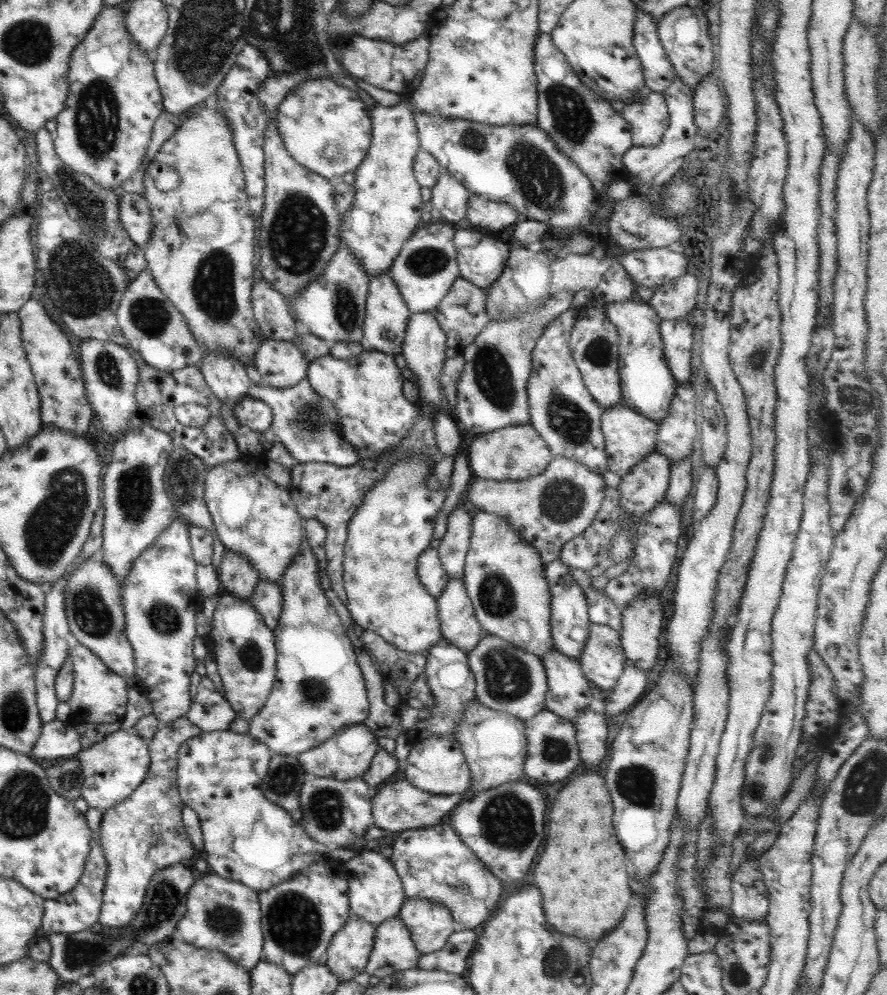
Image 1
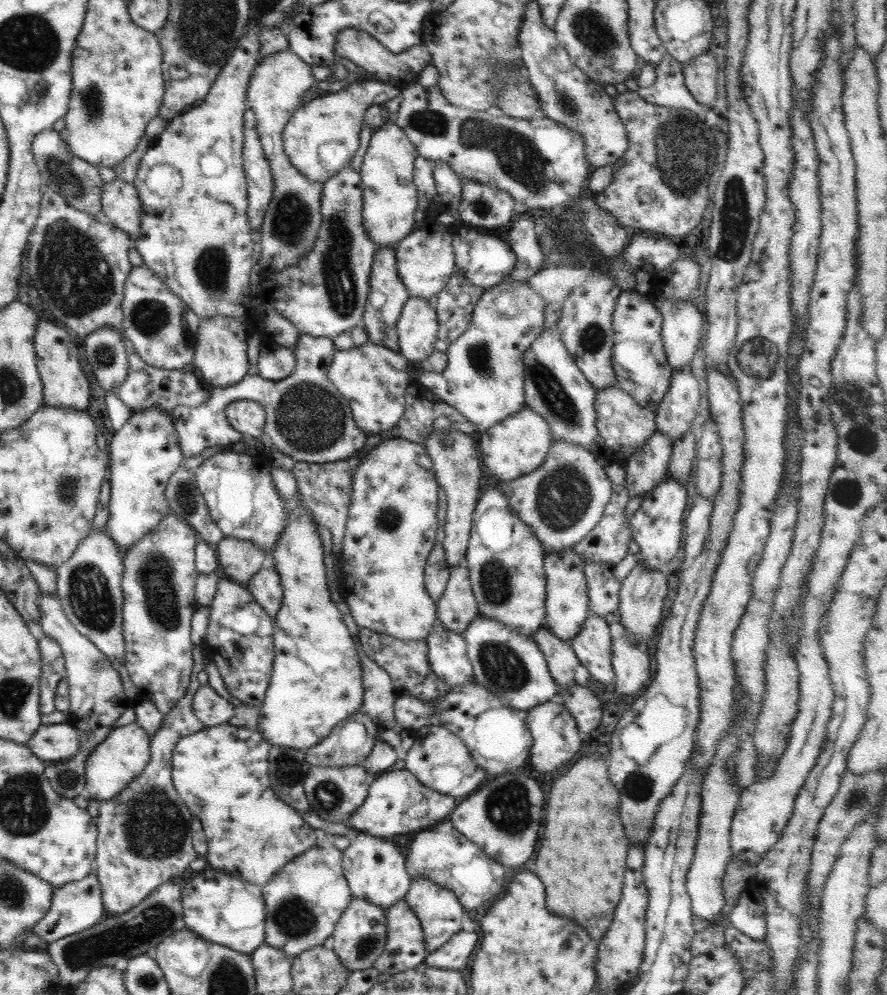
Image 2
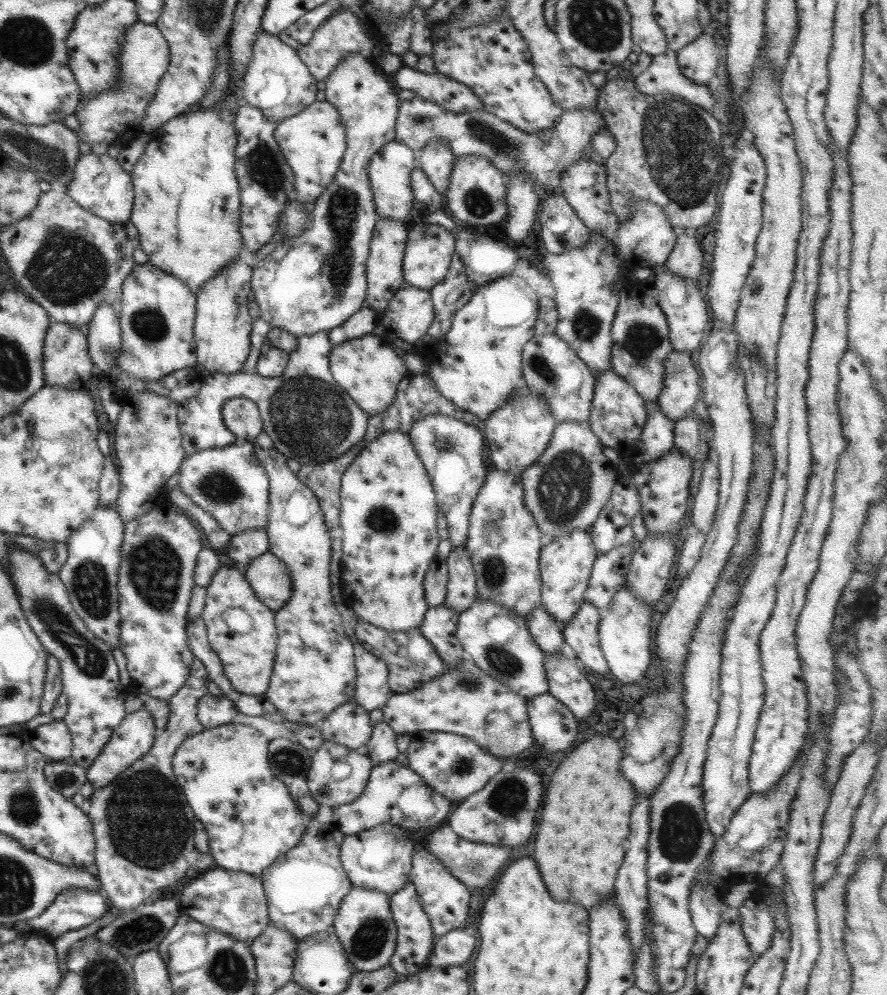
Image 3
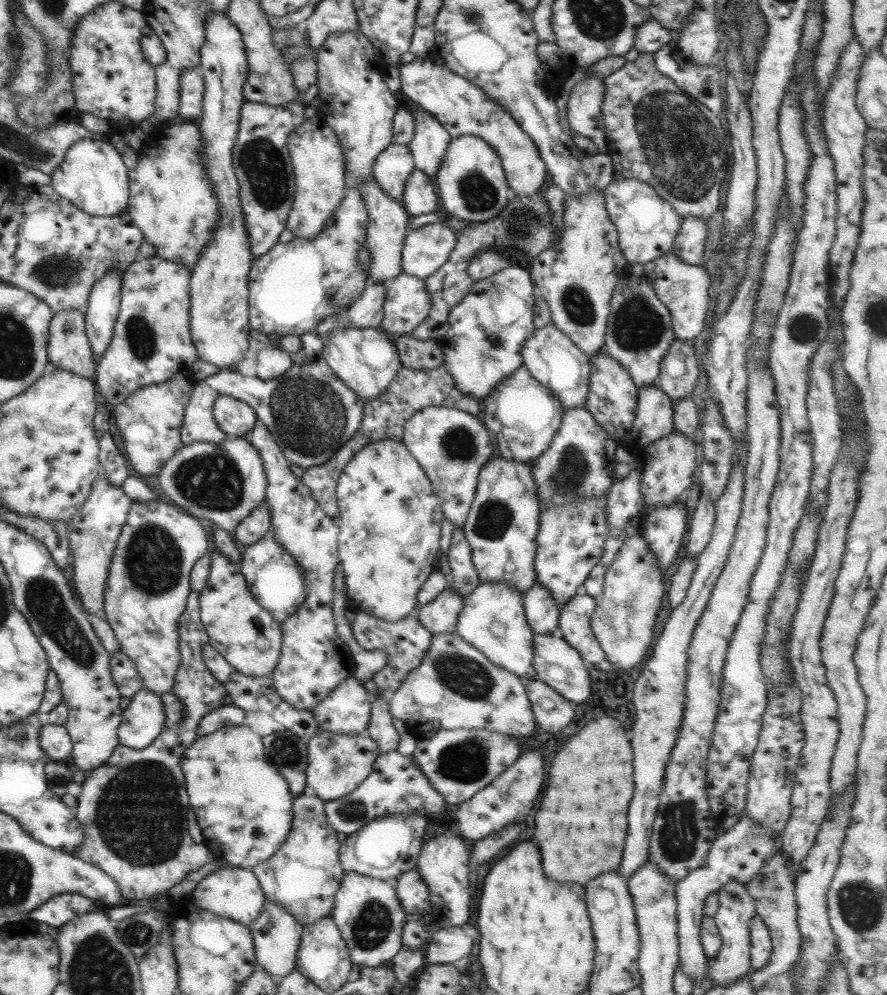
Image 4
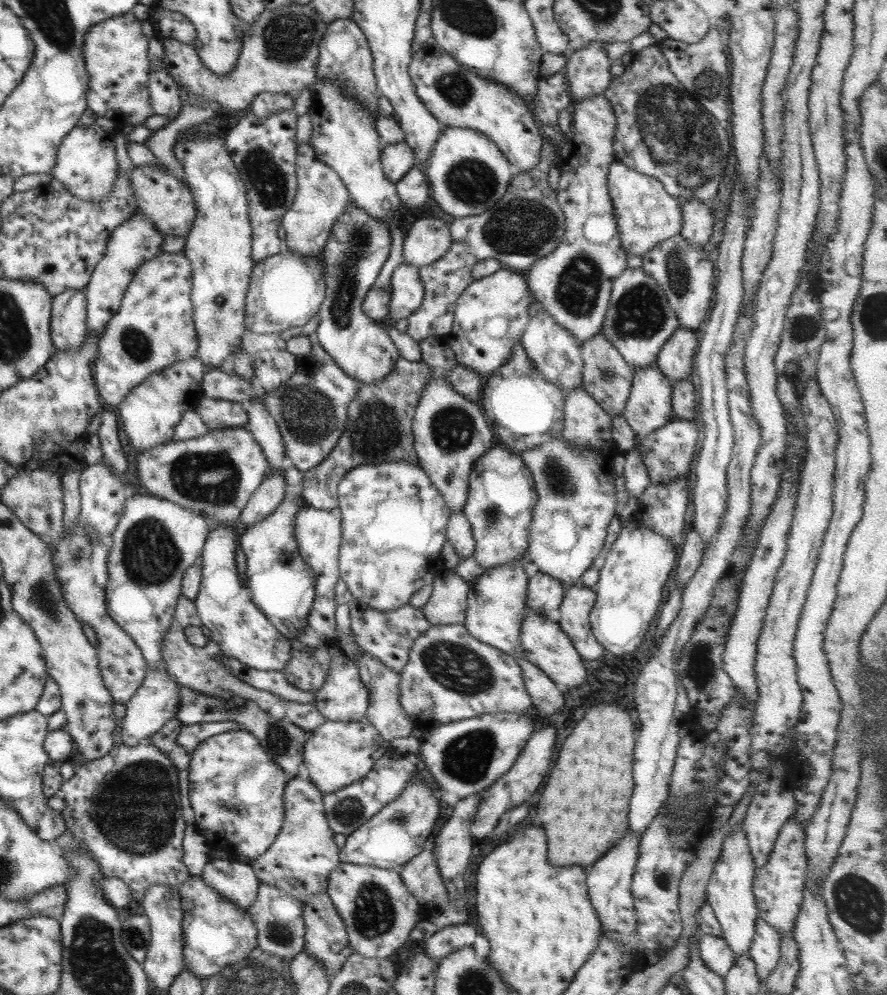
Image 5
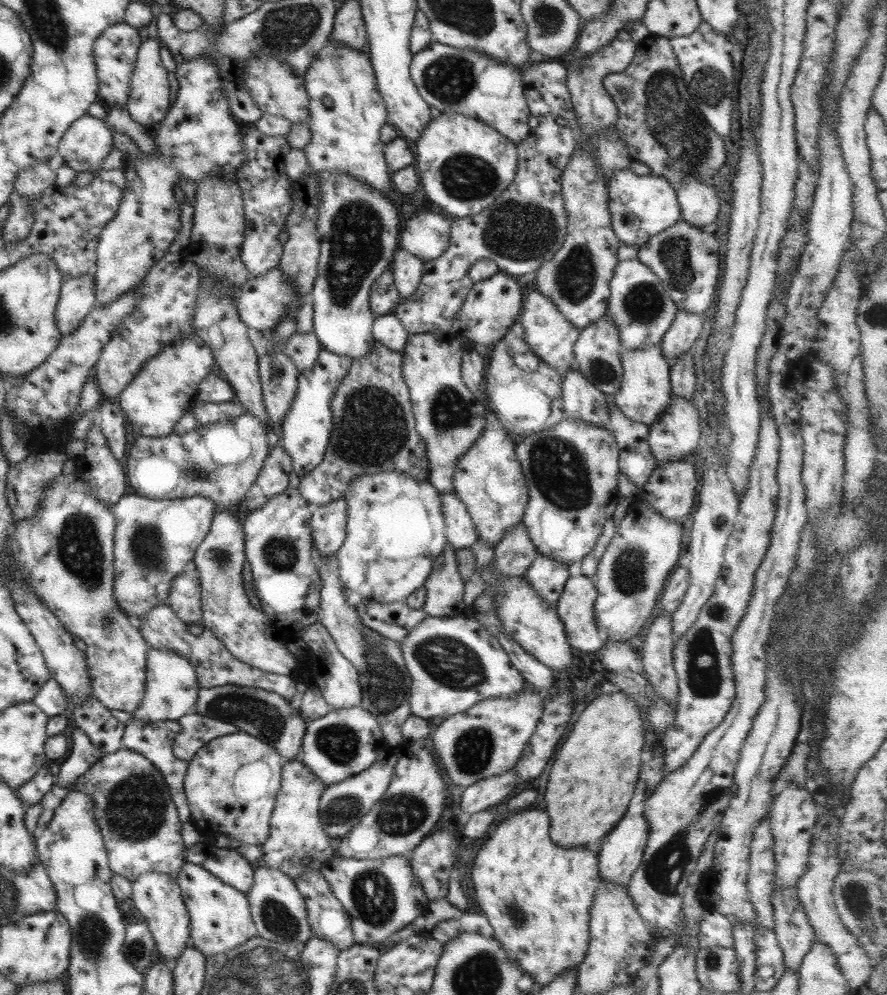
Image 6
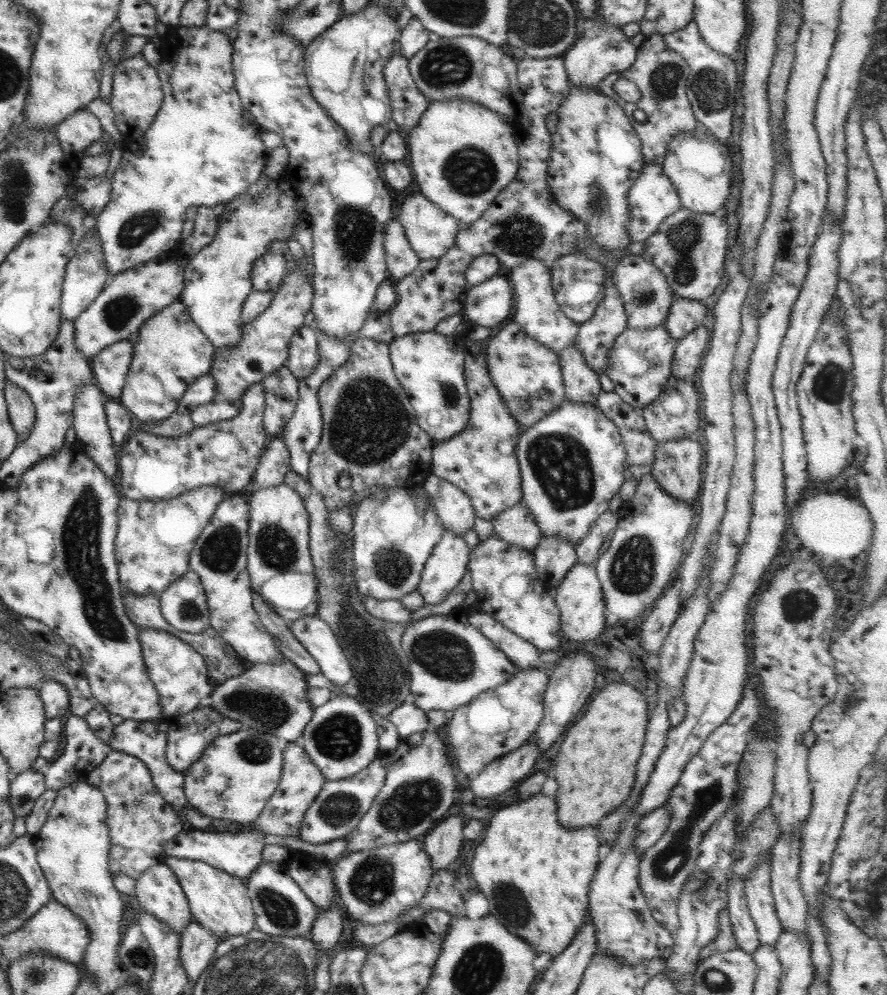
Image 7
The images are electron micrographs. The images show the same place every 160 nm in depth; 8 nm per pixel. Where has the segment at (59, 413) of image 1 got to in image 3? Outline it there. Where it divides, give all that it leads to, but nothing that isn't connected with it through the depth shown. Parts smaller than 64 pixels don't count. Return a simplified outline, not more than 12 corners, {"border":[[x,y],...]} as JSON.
{"border":[[52,322],[46,385],[84,389],[93,377],[85,329]]}

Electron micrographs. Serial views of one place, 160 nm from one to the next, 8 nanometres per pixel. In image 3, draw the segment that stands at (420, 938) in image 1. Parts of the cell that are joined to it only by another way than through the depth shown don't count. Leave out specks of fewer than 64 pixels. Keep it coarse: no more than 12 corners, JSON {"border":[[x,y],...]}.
{"border":[[428,850],[409,881],[435,937],[461,929],[471,892]]}

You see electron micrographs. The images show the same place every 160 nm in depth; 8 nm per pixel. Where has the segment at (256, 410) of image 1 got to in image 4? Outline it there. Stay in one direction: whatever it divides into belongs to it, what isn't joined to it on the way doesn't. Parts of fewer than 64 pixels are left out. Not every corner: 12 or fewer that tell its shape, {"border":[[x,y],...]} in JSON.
{"border":[[217,397],[212,412],[227,438],[247,435],[255,410],[237,398]]}

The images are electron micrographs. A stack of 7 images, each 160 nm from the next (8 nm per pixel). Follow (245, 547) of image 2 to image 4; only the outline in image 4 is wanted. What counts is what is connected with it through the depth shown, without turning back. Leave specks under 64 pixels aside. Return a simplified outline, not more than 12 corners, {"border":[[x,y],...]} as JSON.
{"border":[[263,502],[242,520],[232,537],[243,548],[271,530]]}

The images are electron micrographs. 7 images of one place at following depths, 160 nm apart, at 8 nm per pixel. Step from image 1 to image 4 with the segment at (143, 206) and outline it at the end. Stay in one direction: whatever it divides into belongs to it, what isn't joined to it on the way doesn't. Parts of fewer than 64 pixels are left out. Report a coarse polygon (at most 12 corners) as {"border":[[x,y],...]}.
{"border":[[109,135],[82,138],[50,186],[92,216],[127,210],[128,168]]}

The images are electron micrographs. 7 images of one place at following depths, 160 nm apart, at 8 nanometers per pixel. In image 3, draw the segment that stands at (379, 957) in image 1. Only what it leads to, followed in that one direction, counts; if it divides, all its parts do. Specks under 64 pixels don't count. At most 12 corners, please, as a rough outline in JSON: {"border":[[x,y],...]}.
{"border":[[410,881],[390,896],[403,978],[425,967],[436,937]]}

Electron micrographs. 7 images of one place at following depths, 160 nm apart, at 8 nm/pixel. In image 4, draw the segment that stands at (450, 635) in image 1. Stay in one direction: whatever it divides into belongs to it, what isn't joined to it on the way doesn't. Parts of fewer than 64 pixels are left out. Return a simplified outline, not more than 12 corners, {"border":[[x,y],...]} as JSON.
{"border":[[455,528],[447,559],[450,585],[468,597],[480,583],[468,539]]}

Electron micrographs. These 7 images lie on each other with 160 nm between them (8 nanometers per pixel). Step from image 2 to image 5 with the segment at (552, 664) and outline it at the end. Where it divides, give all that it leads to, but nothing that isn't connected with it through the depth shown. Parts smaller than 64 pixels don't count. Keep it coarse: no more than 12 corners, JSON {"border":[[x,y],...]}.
{"border":[[538,571],[528,580],[525,604],[548,615],[566,586]]}

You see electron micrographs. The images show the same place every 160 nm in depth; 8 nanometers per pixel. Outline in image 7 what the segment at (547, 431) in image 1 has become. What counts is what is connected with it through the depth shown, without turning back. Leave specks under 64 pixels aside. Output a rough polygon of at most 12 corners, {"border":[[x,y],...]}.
{"border":[[526,258],[504,274],[514,322],[556,354],[579,326],[561,312],[550,263]]}

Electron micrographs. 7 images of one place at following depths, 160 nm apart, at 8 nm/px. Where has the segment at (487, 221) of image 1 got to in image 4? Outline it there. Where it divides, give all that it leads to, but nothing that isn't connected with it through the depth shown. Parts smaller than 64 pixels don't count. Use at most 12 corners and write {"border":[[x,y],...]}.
{"border":[[473,134],[450,141],[433,179],[465,222],[515,196],[499,154]]}

